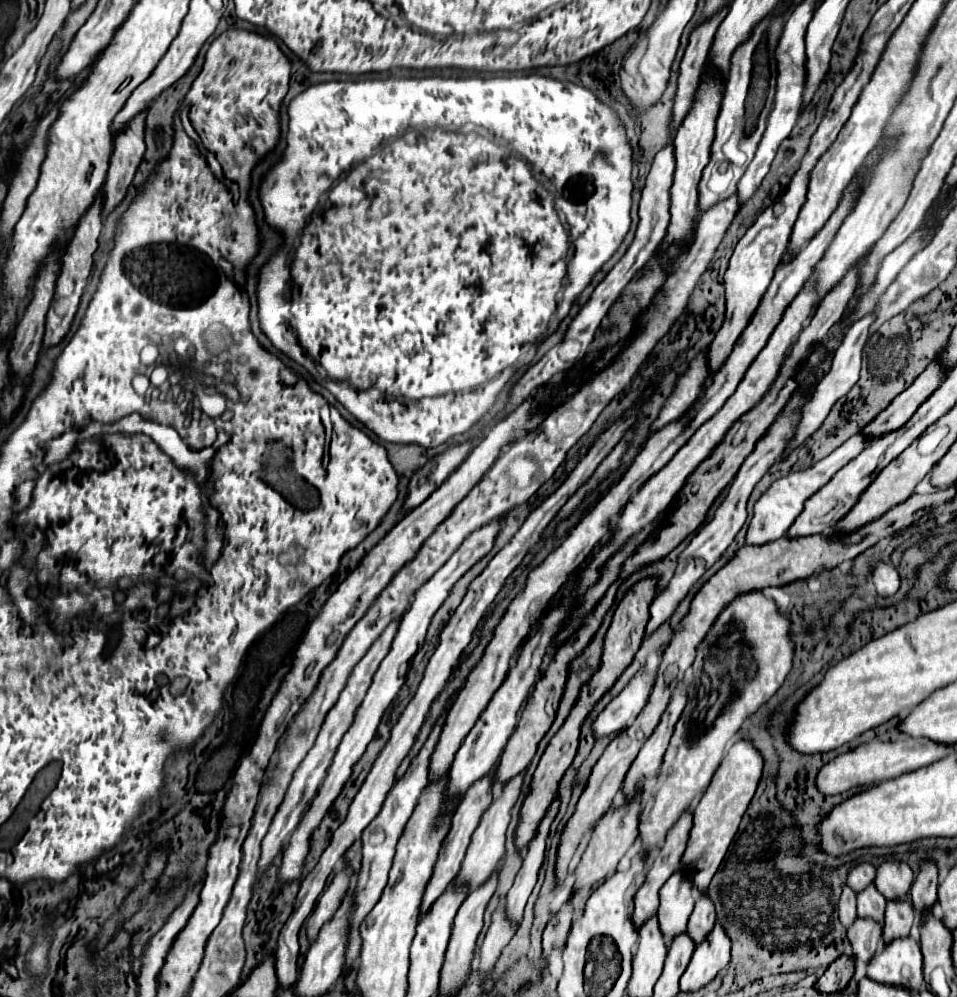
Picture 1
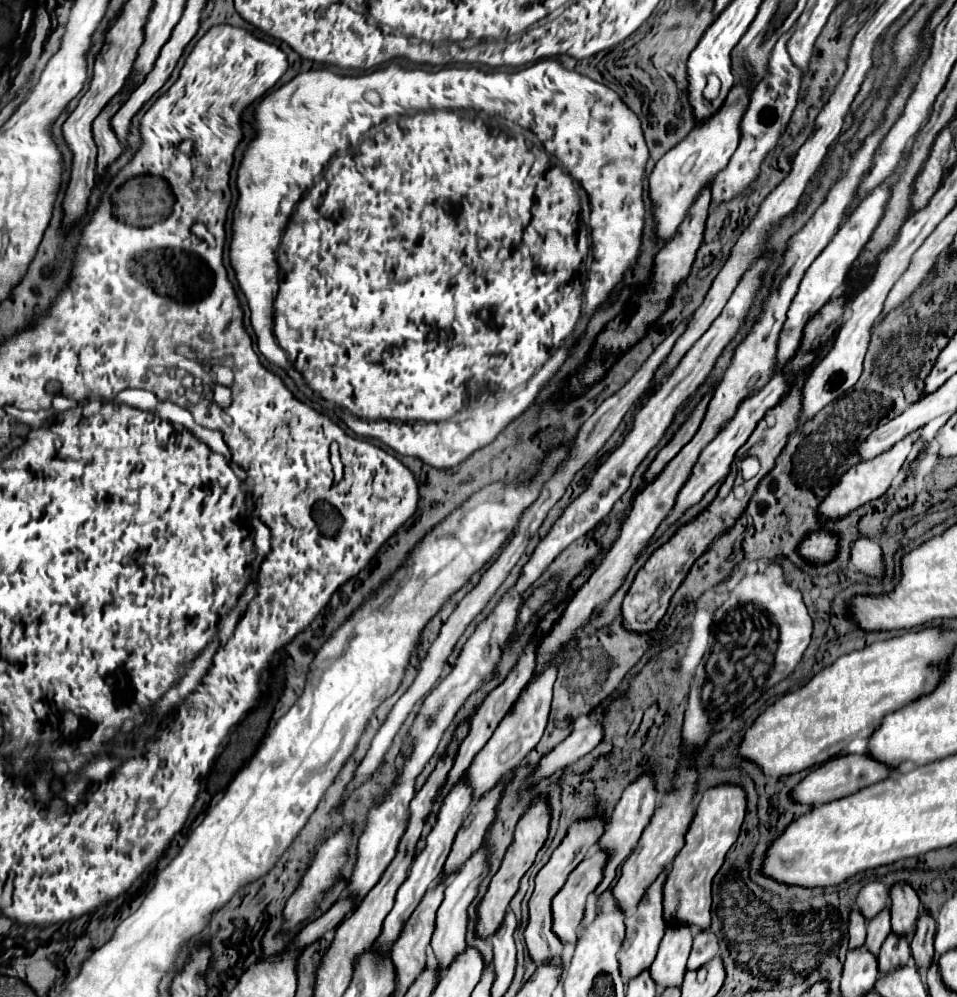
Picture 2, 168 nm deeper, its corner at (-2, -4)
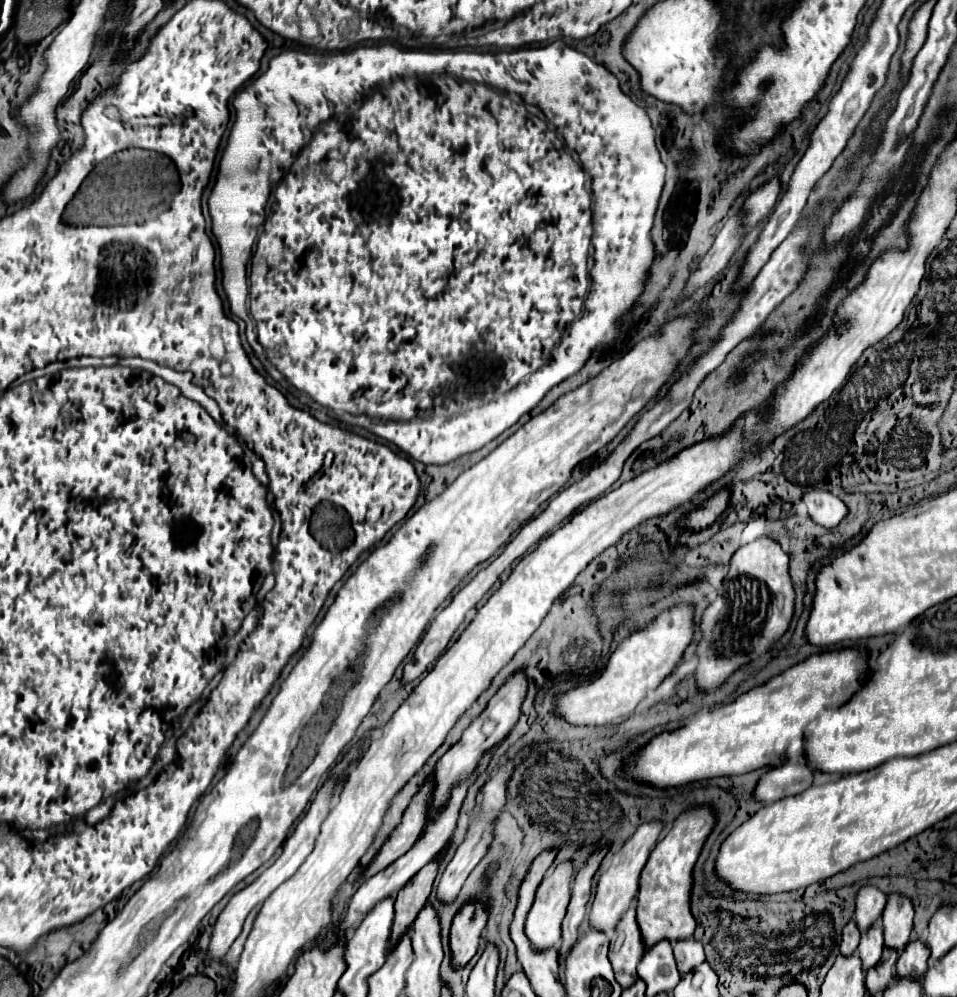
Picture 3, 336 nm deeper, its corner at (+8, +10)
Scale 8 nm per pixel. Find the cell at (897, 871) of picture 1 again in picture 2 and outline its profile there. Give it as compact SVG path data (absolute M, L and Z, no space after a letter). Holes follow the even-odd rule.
M898 882L890 888L892 930L896 934L912 934L920 914L920 900L908 882Z

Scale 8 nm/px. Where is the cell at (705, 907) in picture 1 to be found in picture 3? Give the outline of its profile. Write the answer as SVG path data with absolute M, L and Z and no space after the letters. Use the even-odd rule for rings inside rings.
M694 938L680 940L680 942L672 944L672 950L674 950L674 960L678 966L678 972L682 976L694 972L694 968L704 962L704 948Z

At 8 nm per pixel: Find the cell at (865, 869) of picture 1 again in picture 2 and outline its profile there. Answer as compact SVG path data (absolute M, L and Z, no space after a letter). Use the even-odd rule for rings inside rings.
M868 882L856 896L856 906L866 918L876 916L888 904L888 888L882 882Z

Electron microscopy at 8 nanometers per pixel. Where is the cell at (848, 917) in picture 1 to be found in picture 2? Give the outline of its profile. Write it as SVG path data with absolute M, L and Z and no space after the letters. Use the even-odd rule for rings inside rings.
M852 908L852 912L850 912L848 936L850 936L850 948L862 946L866 940L866 918L856 908Z

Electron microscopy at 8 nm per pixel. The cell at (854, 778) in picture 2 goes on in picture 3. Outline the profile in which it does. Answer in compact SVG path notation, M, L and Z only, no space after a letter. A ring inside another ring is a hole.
M782 764L778 768L768 770L754 786L752 790L752 800L772 804L776 800L782 800L786 796L794 796L804 792L806 788L812 786L814 780L814 770L808 768L808 764Z

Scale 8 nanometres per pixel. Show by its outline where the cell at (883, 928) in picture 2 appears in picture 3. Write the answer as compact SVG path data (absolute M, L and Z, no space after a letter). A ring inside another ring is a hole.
M874 924L866 934L862 934L860 938L860 946L858 946L858 956L862 960L862 968L864 972L874 968L880 962L884 950L884 938L882 938L882 924Z

